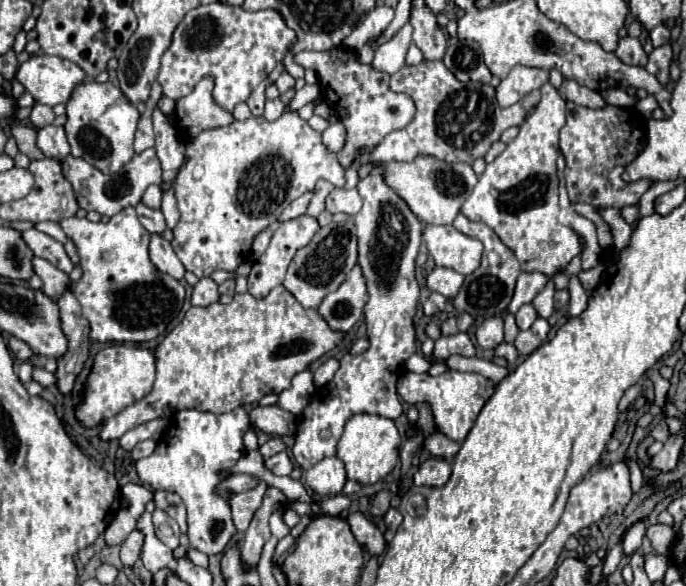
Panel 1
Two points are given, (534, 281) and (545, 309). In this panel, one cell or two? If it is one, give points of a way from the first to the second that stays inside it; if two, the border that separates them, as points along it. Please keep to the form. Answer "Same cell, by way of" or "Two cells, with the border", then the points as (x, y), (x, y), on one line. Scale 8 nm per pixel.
Two cells, with the border (532, 304), (532, 301), (535, 299), (535, 296), (537, 296), (539, 292), (542, 292), (545, 289), (545, 286), (549, 283), (549, 280), (551, 278)

